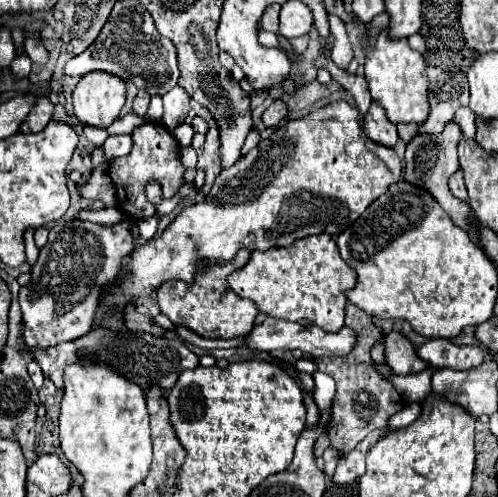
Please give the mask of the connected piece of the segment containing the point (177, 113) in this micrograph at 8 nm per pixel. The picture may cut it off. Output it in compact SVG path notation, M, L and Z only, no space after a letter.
M173 87L169 93L163 95L163 103L165 103L165 113L163 113L163 125L167 129L175 129L177 125L181 125L189 113L189 95L181 89L181 87Z

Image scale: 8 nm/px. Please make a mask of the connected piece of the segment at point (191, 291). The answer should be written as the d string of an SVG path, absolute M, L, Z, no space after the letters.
M241 249L231 261L225 263L211 263L199 265L199 273L195 275L193 283L183 281L169 281L157 289L157 299L161 311L175 323L193 329L201 337L209 339L233 339L247 335L253 329L255 315L259 313L255 303L249 299L237 297L231 287L227 285L227 275L235 269L241 269L249 261L249 251Z

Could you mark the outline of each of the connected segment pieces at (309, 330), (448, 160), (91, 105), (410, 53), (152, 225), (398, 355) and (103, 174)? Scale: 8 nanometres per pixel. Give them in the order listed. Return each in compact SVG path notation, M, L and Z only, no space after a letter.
M267 317L245 339L247 339L247 345L251 349L257 349L257 351L271 353L271 351L285 351L285 349L293 351L293 349L299 349L299 351L303 351L309 357L319 357L319 355L345 357L345 353L349 353L355 347L355 331L351 327L343 327L335 335L331 335L331 333L325 333L323 329L319 329L319 327L307 327L307 325L299 325L299 323L283 321L283 319L273 319L273 317Z
M455 121L447 123L447 129L443 129L443 133L437 133L435 137L431 135L415 135L409 143L407 143L407 151L405 151L405 181L427 189L437 201L439 205L449 213L449 217L455 221L455 225L463 227L465 231L469 231L471 241L479 245L479 239L475 237L475 231L467 225L467 219L471 217L471 209L467 203L455 199L451 195L451 191L447 189L447 179L459 169L459 159L457 159L457 143L461 139L461 129L459 125L455 125Z
M91 71L81 77L73 91L75 117L85 125L105 129L125 105L125 81L113 73Z
M383 27L371 45L367 41L367 35L363 35L363 75L367 79L371 97L377 105L381 105L391 119L391 123L423 123L429 115L429 99L427 99L427 73L425 73L425 59L419 51L411 49L407 39L403 41L391 41L387 37L387 27Z
M153 215L153 217L149 217L149 219L141 219L141 221L137 223L139 233L141 233L143 239L153 239L155 233L157 233L157 225L159 225L159 215Z
M391 331L385 337L385 357L395 375L409 375L427 369L427 363L419 359L415 345L407 341L407 337L403 337L399 331Z
M107 163L99 165L93 169L93 175L87 183L77 185L77 193L85 199L99 199L103 201L107 207L115 207L117 199L115 199L115 185L107 173Z

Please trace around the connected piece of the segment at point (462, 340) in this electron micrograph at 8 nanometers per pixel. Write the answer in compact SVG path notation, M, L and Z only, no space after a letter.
M467 327L463 329L463 333L459 333L459 337L453 339L455 345L479 345L477 337L475 337L475 329L473 327Z

